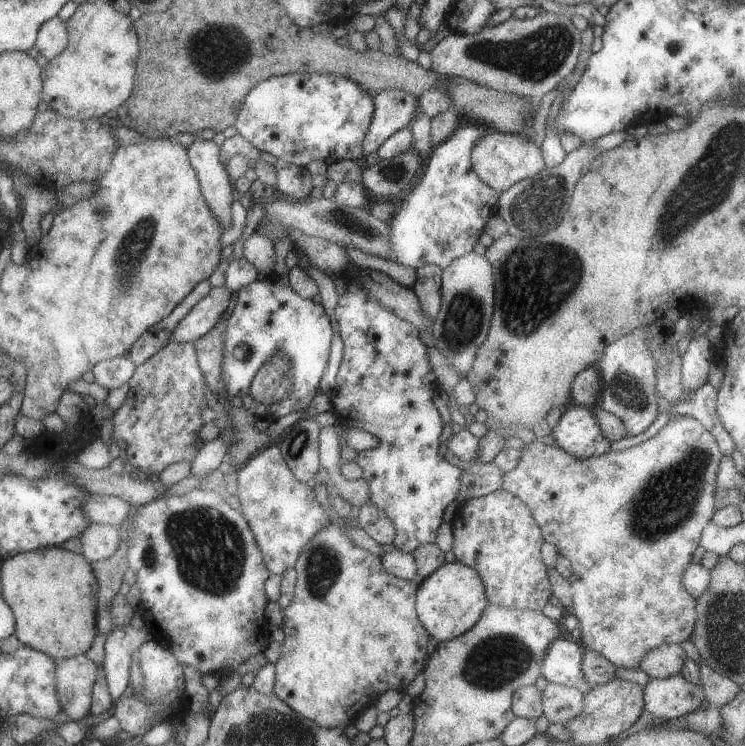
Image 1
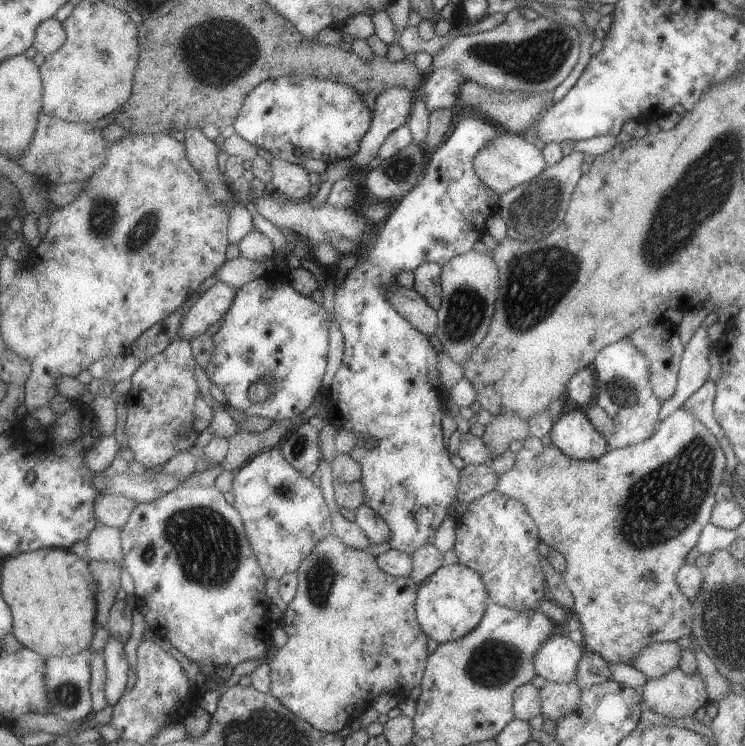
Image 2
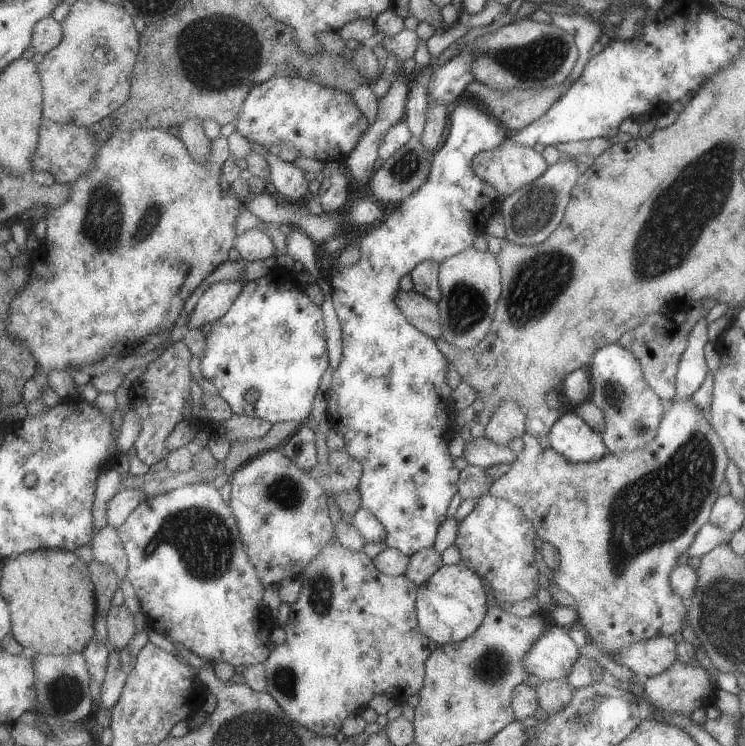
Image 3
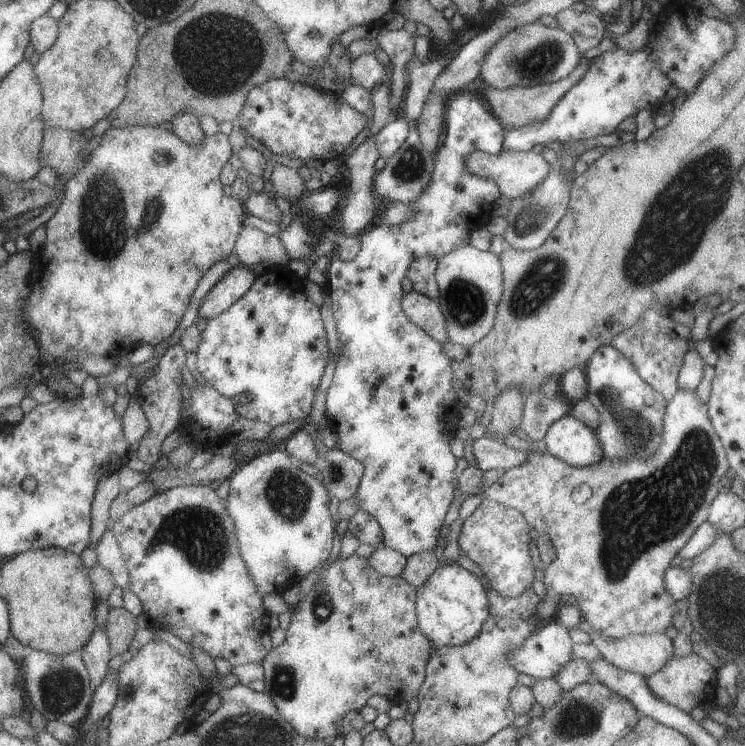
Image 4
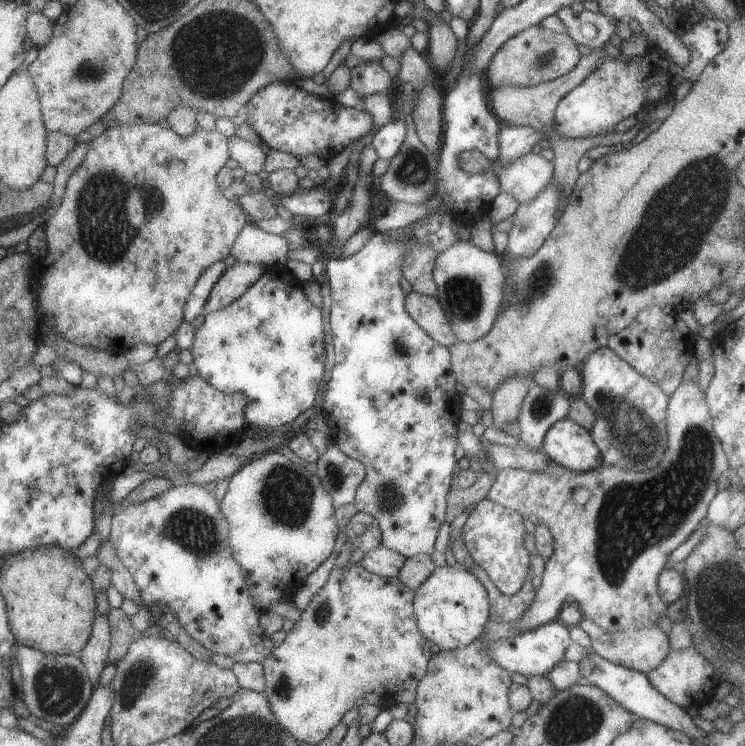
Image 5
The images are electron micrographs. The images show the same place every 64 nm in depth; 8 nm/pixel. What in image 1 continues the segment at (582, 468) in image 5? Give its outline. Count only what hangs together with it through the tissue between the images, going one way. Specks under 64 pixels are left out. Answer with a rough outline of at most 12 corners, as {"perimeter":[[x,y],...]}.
{"perimeter":[[593,408],[566,410],[551,433],[581,460],[610,451]]}

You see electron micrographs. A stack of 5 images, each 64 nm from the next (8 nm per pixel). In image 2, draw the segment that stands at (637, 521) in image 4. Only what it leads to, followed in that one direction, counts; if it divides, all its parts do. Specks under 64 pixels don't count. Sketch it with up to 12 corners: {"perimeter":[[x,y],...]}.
{"perimeter":[[680,407],[572,460],[528,435],[494,491],[565,558],[583,648],[691,631],[674,578],[726,457]]}

